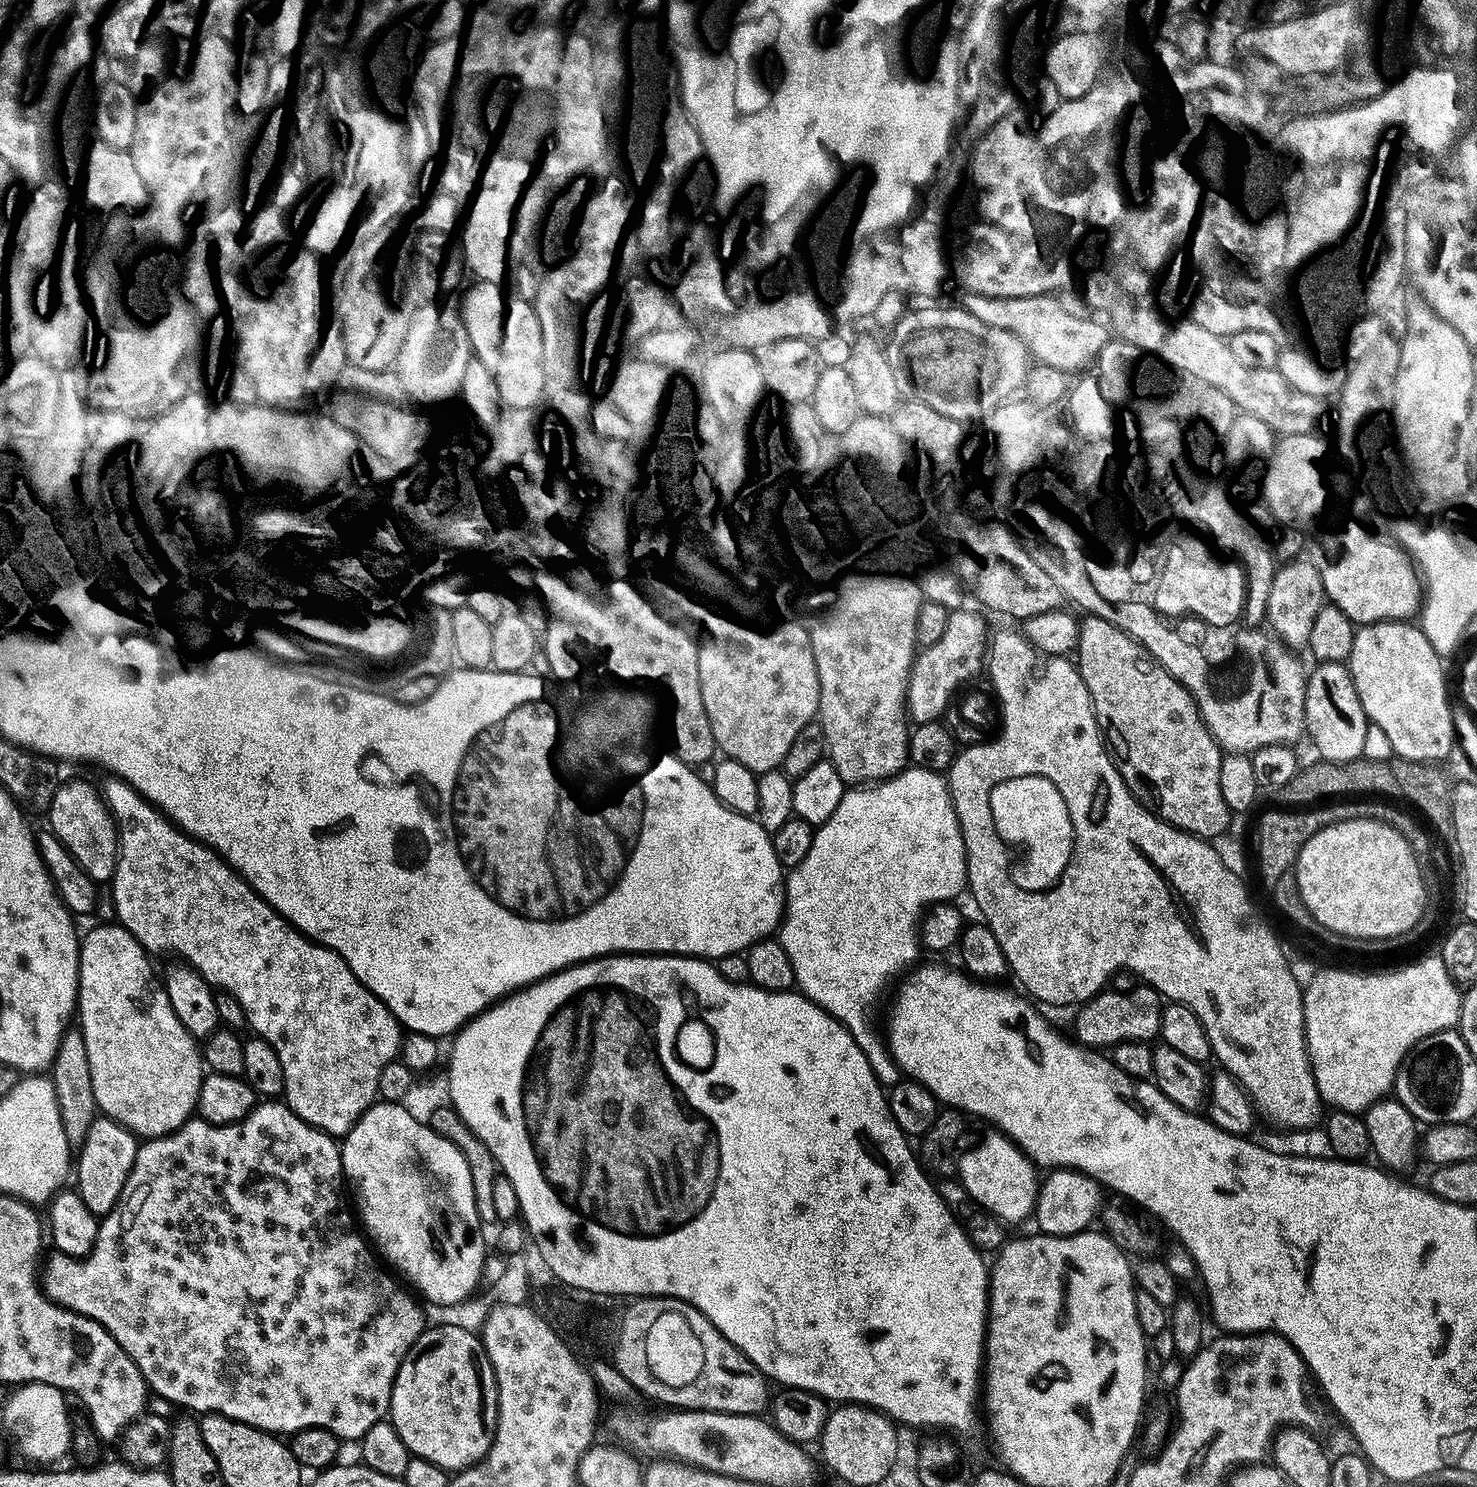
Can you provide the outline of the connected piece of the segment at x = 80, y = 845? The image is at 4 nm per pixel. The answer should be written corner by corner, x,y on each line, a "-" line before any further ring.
84,780
57,787
56,797
46,813
52,832
64,843
63,851
76,860
77,866
97,885
106,885
118,872
120,834
101,789

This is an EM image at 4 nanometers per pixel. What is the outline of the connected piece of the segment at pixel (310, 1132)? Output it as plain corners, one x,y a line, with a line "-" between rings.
284,1102
261,1103
252,1109
252,1113
249,1116
245,1116
243,1120
236,1121
235,1124
210,1124
206,1120
194,1118
184,1128
181,1128
179,1132
163,1136
160,1139
149,1139
147,1142
140,1144
140,1152
136,1156
136,1165
126,1182
124,1195
120,1197
120,1203
116,1205
116,1209
112,1211
111,1215
103,1217
100,1224
100,1236
97,1238
97,1244
94,1246
93,1252
84,1259
72,1259
65,1254
55,1253
54,1257
49,1262
47,1259
45,1263
42,1272
42,1287
46,1295
55,1304
60,1304
62,1307
71,1310
71,1312
76,1312
80,1316
85,1316
101,1324
116,1339
118,1346
122,1346
122,1350
126,1350
126,1354
138,1366
138,1370
146,1378
149,1389
155,1395
157,1392
162,1399
169,1400
170,1403
177,1404
180,1408
189,1408
192,1411
189,1413
225,1416
234,1422
242,1422
246,1426
257,1428
263,1432
273,1433
281,1438
292,1438
296,1433
306,1431
309,1428
321,1428
322,1430
332,1432
341,1442
347,1442
347,1440
363,1441
368,1432
385,1423
386,1417
389,1415
392,1391
395,1388
395,1380
398,1378
399,1368
403,1366
403,1362
410,1354
412,1348
424,1335
426,1325
424,1325
424,1312
416,1305
417,1297
411,1291
408,1291
409,1293
403,1292
400,1289
401,1281
391,1271
388,1271
388,1273
380,1269
381,1261
378,1259
377,1253
373,1251
369,1241
363,1235
360,1237
356,1233
357,1221
354,1219
354,1216
354,1221
352,1221
351,1214
340,1209
340,1191
346,1188
344,1163
340,1157
341,1151
341,1145
333,1137
316,1128
312,1128
302,1118
296,1116

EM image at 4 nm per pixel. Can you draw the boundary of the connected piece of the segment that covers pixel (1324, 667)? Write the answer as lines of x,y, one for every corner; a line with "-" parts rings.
1328,663
1316,666
1316,670
1312,670
1308,679
1308,688
1307,688
1307,700
1306,700
1306,718
1307,722
1305,724
1305,731
1309,736
1309,739
1313,740
1319,754
1319,756
1325,763
1329,764
1349,764
1352,761
1361,760
1365,757
1364,752
1366,748
1366,734
1368,733
1370,727
1370,721
1368,715
1365,714
1365,708
1362,706
1361,699
1358,698
1357,687
1354,686
1351,669
1345,663

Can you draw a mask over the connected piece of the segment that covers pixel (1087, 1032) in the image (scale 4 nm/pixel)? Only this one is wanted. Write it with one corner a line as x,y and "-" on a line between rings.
1139,986
1133,992
1105,991
1079,1009
1075,1039
1085,1048
1112,1050
1121,1044
1143,1045
1143,1040
1157,1039
1164,1017
1165,1001
1151,986

